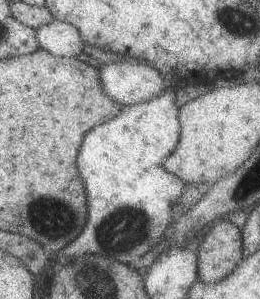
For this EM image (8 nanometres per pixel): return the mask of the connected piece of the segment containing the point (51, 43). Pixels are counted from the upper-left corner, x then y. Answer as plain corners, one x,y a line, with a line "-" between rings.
54,19
35,29
38,48
54,54
55,57
76,58
82,51
83,40
71,25

